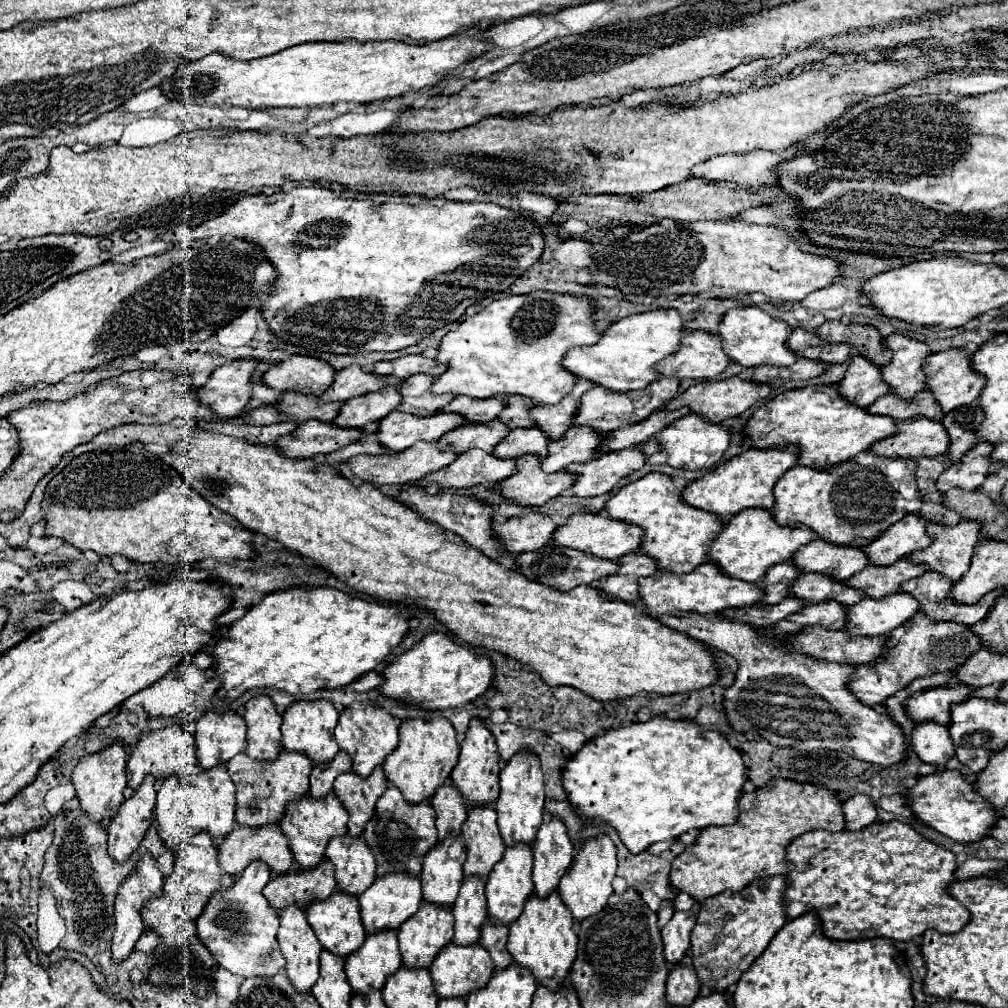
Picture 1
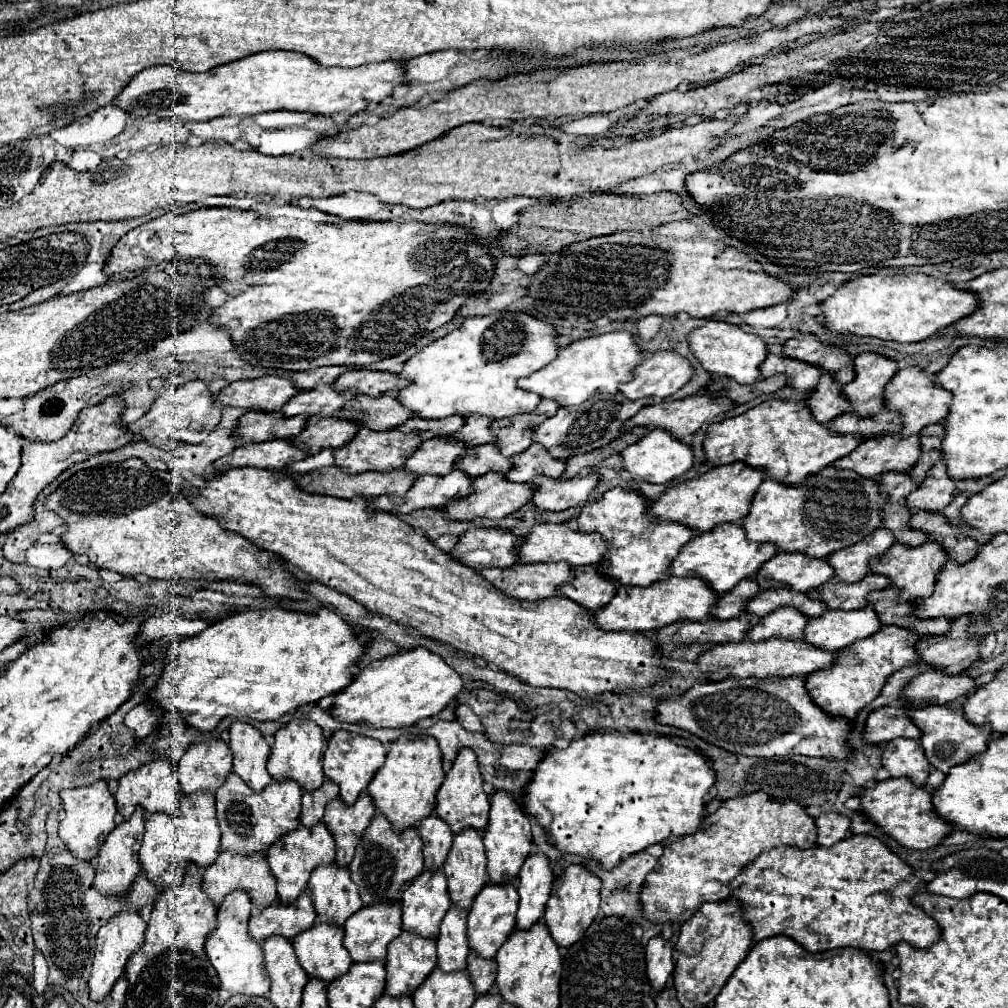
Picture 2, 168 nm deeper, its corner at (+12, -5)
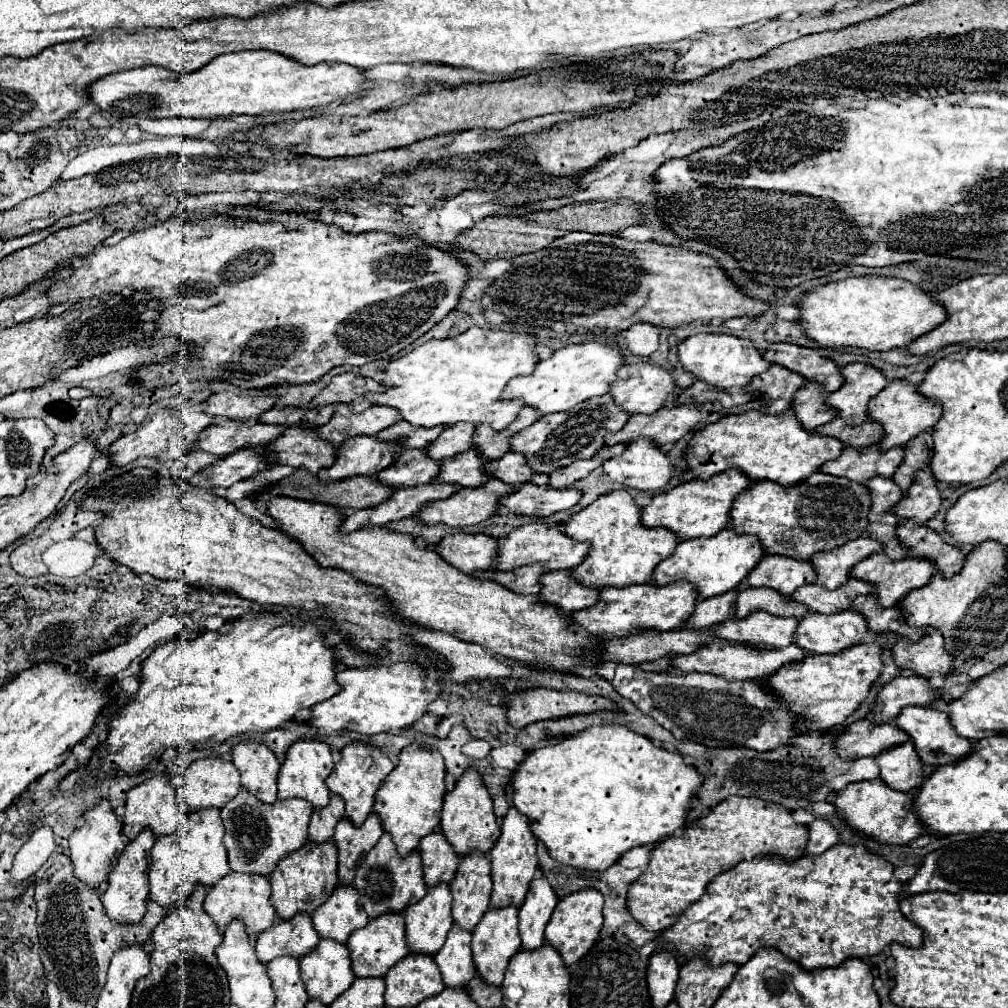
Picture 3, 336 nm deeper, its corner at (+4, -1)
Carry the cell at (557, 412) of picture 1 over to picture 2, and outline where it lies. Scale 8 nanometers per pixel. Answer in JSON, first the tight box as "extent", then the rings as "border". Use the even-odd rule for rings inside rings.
{"extent":[491,399,561,457],"border":[[[543,399],[533,413],[493,421],[491,427],[493,427],[493,431],[497,431],[497,445],[499,445],[501,453],[505,457],[523,453],[523,449],[527,449],[531,445],[531,433],[535,431],[535,425],[539,425],[547,417],[555,415],[559,407],[561,405],[555,405],[555,401]]]}

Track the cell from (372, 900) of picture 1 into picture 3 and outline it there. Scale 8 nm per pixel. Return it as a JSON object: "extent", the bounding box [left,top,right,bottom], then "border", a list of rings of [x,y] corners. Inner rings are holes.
{"extent":[347,913,407,977],"border":[[[387,913],[377,919],[371,919],[367,927],[351,933],[347,941],[349,957],[351,957],[351,969],[355,977],[385,977],[385,973],[407,955],[407,943],[405,943],[405,921],[399,913]]]}

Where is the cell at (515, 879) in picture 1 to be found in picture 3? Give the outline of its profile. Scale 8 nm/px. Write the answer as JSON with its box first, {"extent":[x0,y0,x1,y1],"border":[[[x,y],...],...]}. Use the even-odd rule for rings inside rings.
{"extent":[473,907,521,987],"border":[[[505,907],[505,909],[489,909],[479,925],[473,929],[473,961],[477,967],[477,973],[481,979],[491,985],[499,987],[503,983],[503,973],[511,961],[511,957],[521,949],[519,931],[517,931],[517,907]]]}

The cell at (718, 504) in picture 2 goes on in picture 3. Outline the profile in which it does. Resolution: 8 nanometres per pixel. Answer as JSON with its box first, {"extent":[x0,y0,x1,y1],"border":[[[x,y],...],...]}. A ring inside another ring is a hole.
{"extent":[641,469,749,541],"border":[[[735,469],[713,475],[707,481],[693,479],[689,483],[673,487],[671,491],[655,495],[653,501],[641,509],[641,523],[645,527],[665,527],[677,535],[677,541],[695,539],[695,537],[711,537],[727,527],[733,499],[743,489],[747,489],[747,485],[749,485],[747,477],[743,477],[743,473]]]}

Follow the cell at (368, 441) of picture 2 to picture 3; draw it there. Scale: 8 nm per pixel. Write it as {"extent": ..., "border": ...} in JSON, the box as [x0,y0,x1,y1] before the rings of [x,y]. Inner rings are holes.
{"extent":[319,435,399,481],"border":[[[359,435],[347,439],[335,451],[335,463],[327,469],[319,471],[319,479],[323,481],[343,481],[355,475],[369,475],[387,469],[391,461],[399,453],[395,443],[379,443],[375,437]]]}

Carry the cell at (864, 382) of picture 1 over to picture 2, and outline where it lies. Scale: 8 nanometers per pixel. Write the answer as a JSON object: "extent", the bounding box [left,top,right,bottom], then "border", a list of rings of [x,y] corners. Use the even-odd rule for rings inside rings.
{"extent":[807,373,851,423],"border":[[[823,373],[819,385],[815,387],[815,393],[807,399],[807,403],[813,417],[821,423],[829,423],[851,409],[851,403],[847,397],[843,397],[841,385],[835,385],[835,381],[831,381],[831,373]]]}

